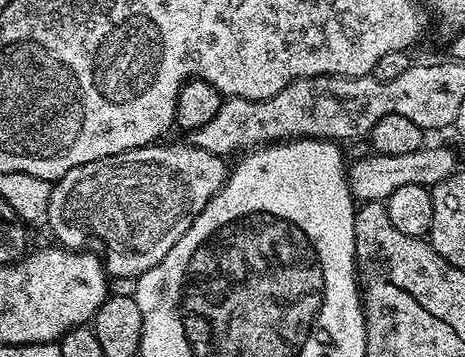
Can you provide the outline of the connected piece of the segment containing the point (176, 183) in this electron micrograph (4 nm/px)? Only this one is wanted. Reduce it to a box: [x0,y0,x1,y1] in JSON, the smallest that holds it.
[47,144,231,279]

